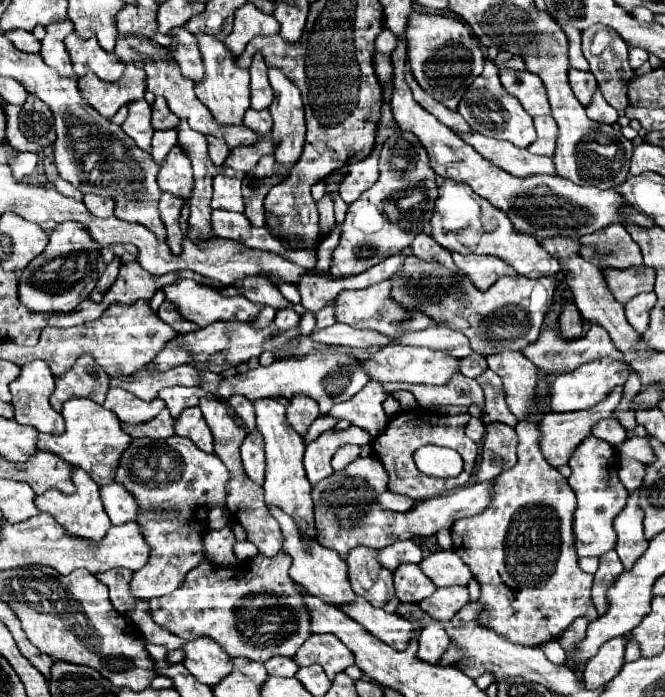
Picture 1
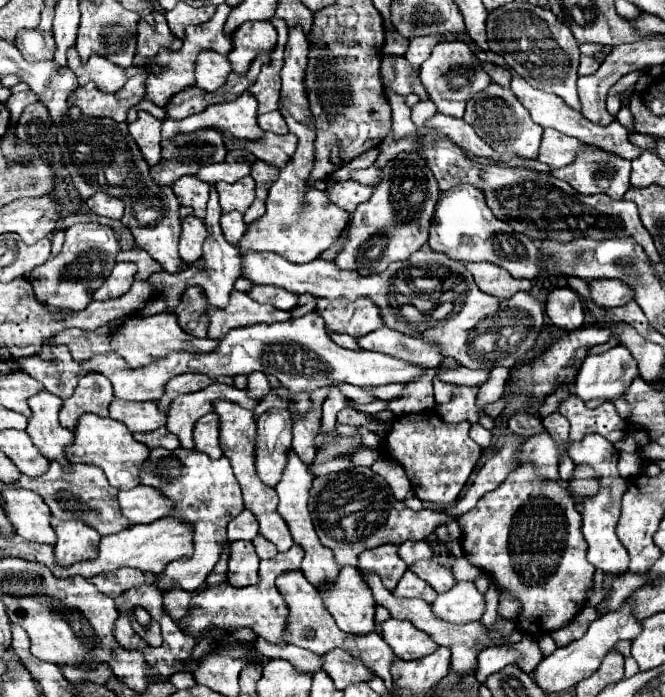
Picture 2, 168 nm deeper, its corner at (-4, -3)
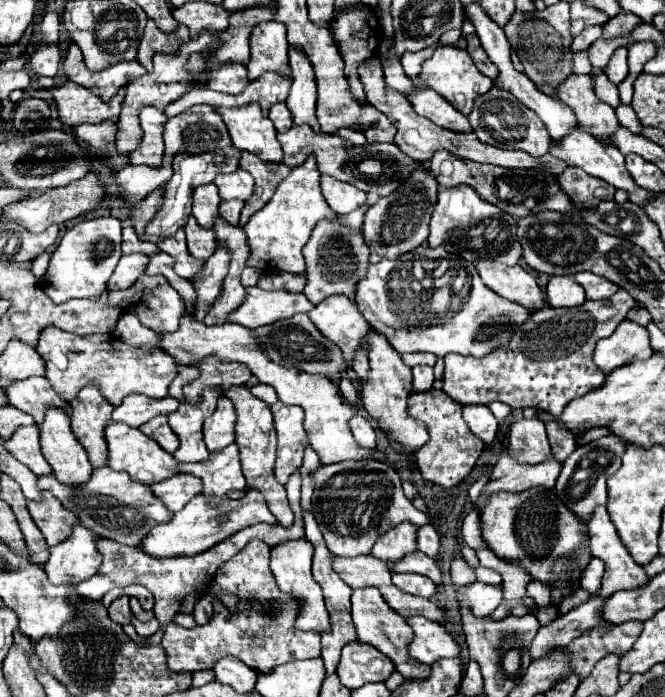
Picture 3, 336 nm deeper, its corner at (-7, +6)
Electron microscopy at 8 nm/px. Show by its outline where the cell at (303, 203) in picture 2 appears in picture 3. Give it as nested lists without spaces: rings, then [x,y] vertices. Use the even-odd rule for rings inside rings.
[[[309,155],[303,165],[293,167],[291,173],[277,185],[277,191],[269,199],[269,203],[261,211],[251,215],[251,219],[243,227],[251,249],[247,265],[257,267],[263,273],[275,273],[275,271],[305,273],[305,257],[301,251],[307,245],[315,225],[321,219],[337,217],[319,189],[319,177],[321,173],[317,169],[315,155]]]

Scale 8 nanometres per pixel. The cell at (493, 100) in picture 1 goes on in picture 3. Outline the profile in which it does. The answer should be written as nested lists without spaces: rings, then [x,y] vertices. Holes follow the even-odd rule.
[[[493,85],[489,93],[475,99],[469,121],[475,135],[487,145],[495,145],[501,149],[521,149],[533,157],[541,157],[549,151],[551,137],[547,129],[543,129],[543,123],[539,121],[539,117],[535,117],[535,113],[527,109],[517,97],[513,97],[511,93],[507,93],[497,85]]]

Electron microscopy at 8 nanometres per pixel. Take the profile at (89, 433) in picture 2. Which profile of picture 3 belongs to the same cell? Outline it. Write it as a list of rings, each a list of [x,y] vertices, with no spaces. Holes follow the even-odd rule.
[[[109,421],[105,425],[105,441],[109,447],[107,449],[107,465],[115,471],[127,471],[133,481],[149,485],[149,483],[155,483],[155,481],[175,475],[175,457],[169,455],[167,451],[163,451],[163,447],[159,447],[157,441],[153,441],[139,429],[133,429],[125,423]]]

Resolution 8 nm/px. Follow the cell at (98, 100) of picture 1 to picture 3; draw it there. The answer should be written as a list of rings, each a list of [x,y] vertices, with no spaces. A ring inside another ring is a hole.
[[[65,81],[61,87],[53,87],[53,99],[59,109],[59,119],[67,127],[81,123],[99,123],[105,119],[117,123],[123,97],[125,87],[121,87],[111,101],[101,101],[91,89],[81,87],[73,81]]]

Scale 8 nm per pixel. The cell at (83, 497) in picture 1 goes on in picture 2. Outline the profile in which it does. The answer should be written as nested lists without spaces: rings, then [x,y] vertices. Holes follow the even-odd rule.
[[[52,518],[52,528],[58,534],[58,542],[54,546],[56,564],[72,566],[76,562],[96,558],[100,534],[94,528],[86,526],[80,520],[62,522],[58,518]]]

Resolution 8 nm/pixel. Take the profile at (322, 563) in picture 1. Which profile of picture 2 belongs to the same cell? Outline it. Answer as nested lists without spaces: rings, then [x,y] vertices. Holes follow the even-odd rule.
[[[342,568],[338,580],[322,588],[320,596],[340,630],[350,634],[368,634],[374,630],[376,602],[368,584],[354,568]]]

